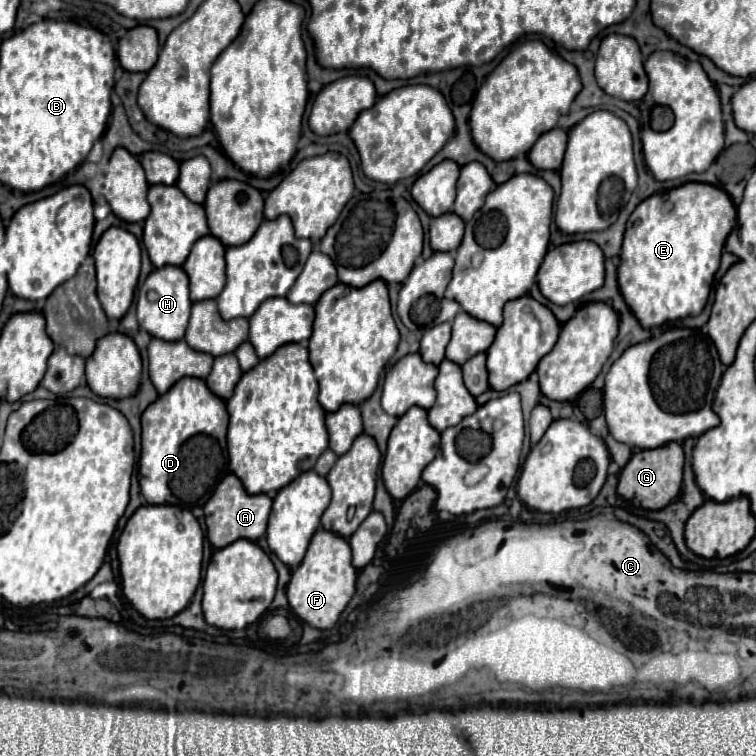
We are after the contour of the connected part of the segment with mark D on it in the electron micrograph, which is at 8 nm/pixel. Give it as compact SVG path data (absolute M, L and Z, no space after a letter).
M182 377L168 393L158 397L142 415L140 491L148 505L174 505L192 509L200 505L224 475L228 411L204 381Z

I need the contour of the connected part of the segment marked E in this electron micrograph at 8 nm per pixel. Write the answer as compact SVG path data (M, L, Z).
M704 183L656 193L634 209L620 253L618 285L644 329L702 313L720 267L724 241L734 225L736 207L726 191Z

